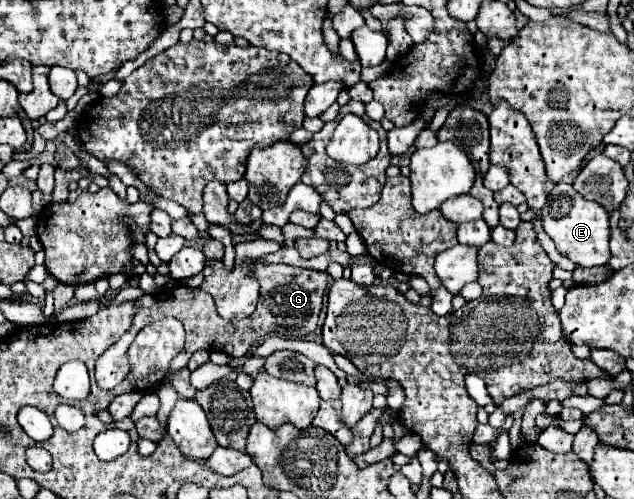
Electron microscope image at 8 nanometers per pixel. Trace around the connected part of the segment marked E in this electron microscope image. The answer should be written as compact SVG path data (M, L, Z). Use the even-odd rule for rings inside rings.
M558 182L548 194L548 202L540 216L544 222L544 232L554 240L556 250L562 256L570 258L574 264L582 268L608 264L610 260L610 248L608 248L610 214L606 208L600 208L596 202L584 200L584 196L574 192L572 184Z

